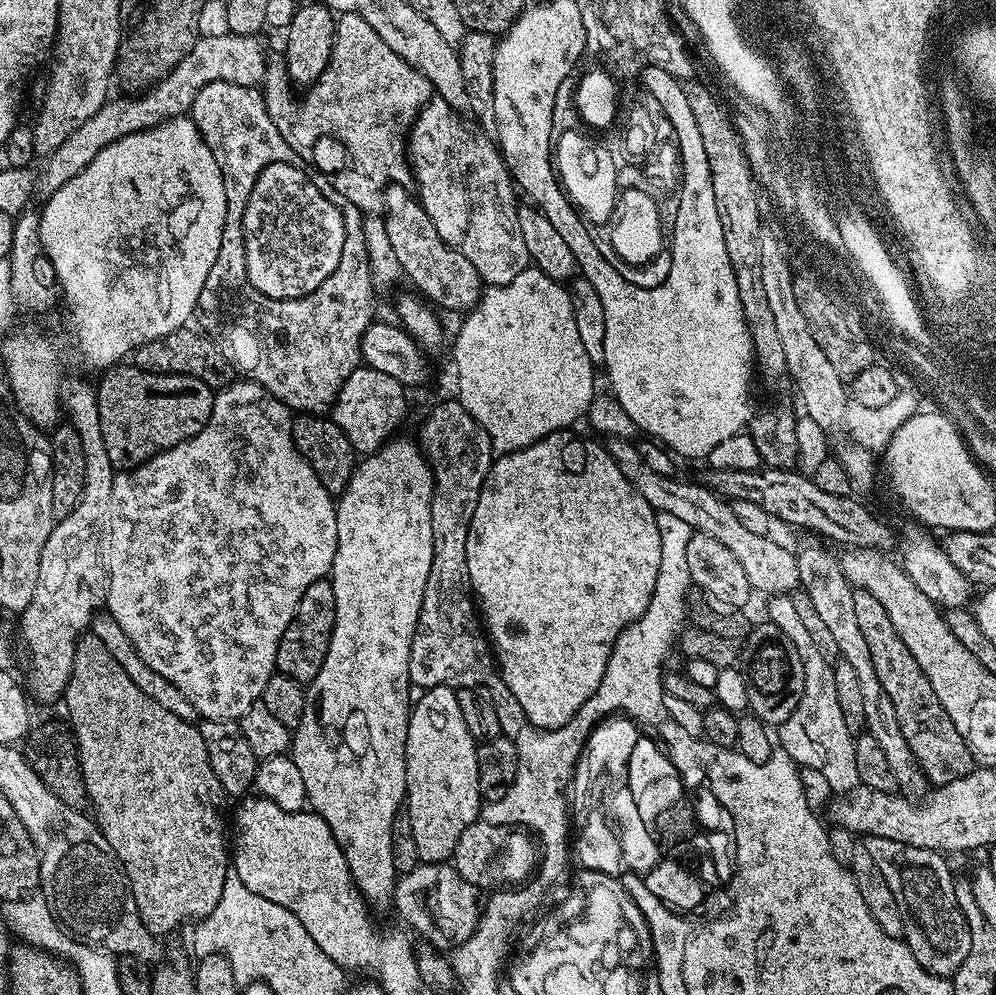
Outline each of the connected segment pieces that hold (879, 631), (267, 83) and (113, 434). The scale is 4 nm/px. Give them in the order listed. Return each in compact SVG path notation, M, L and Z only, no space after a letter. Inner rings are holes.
M853 591L854 615L858 617L858 630L862 630L866 638L866 646L870 646L870 658L874 664L875 674L882 683L883 692L891 700L902 736L906 739L929 783L935 787L949 784L972 772L976 759L966 746L965 739L958 732L954 722L942 709L930 680L923 674L913 654L894 630L893 622L886 614L882 602L869 592Z
M345 12L336 22L336 41L332 47L332 57L326 70L315 84L307 89L301 104L296 104L292 97L293 81L288 79L288 69L283 63L269 63L264 69L262 91L266 110L278 126L278 134L286 138L291 148L296 149L299 159L309 160L312 164L324 168L328 160L344 160L340 168L340 177L336 184L340 187L341 197L354 202L364 214L383 213L386 205L384 202L384 189L393 182L403 181L406 176L406 148L402 143L402 132L396 128L409 129L418 113L429 100L433 99L432 83L410 62L398 58L378 34L366 22L364 15L358 12Z
M113 366L103 373L104 376L96 388L98 402L98 418L102 426L102 442L106 442L106 454L110 454L113 469L131 470L144 464L167 448L186 442L194 434L206 426L212 409L214 390L206 386L206 382L198 382L198 378L190 378L182 374L154 374L144 372L135 366Z

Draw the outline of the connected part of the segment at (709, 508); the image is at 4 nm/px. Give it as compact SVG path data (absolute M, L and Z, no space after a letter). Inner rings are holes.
M609 439L606 444L610 458L626 474L626 478L646 498L646 502L651 508L658 512L675 514L686 526L692 528L693 533L703 534L710 538L722 542L734 558L738 558L742 570L746 570L746 578L750 586L757 592L765 592L765 597L783 596L797 591L800 571L796 565L796 556L788 548L783 548L772 536L753 534L751 530L746 530L742 522L738 522L738 517L734 514L731 503L717 492L712 492L702 482L696 484L692 480L680 480L671 476L657 474L650 470L640 457L640 449L632 440Z

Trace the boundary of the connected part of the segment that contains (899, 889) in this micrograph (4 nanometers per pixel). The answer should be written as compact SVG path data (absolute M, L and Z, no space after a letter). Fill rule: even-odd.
M867 837L870 855L882 870L882 878L894 890L894 898L904 923L903 941L930 974L951 978L970 954L970 930L962 910L956 905L956 880L939 852L918 846L895 844L886 838Z

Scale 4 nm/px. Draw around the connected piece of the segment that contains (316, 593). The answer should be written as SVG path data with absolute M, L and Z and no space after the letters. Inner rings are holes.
M325 578L306 586L306 594L298 602L298 610L286 626L286 634L282 634L278 654L276 655L276 672L289 676L305 686L312 683L318 670L322 670L322 662L326 658L326 650L330 646L330 638L334 630L334 590L331 579Z

